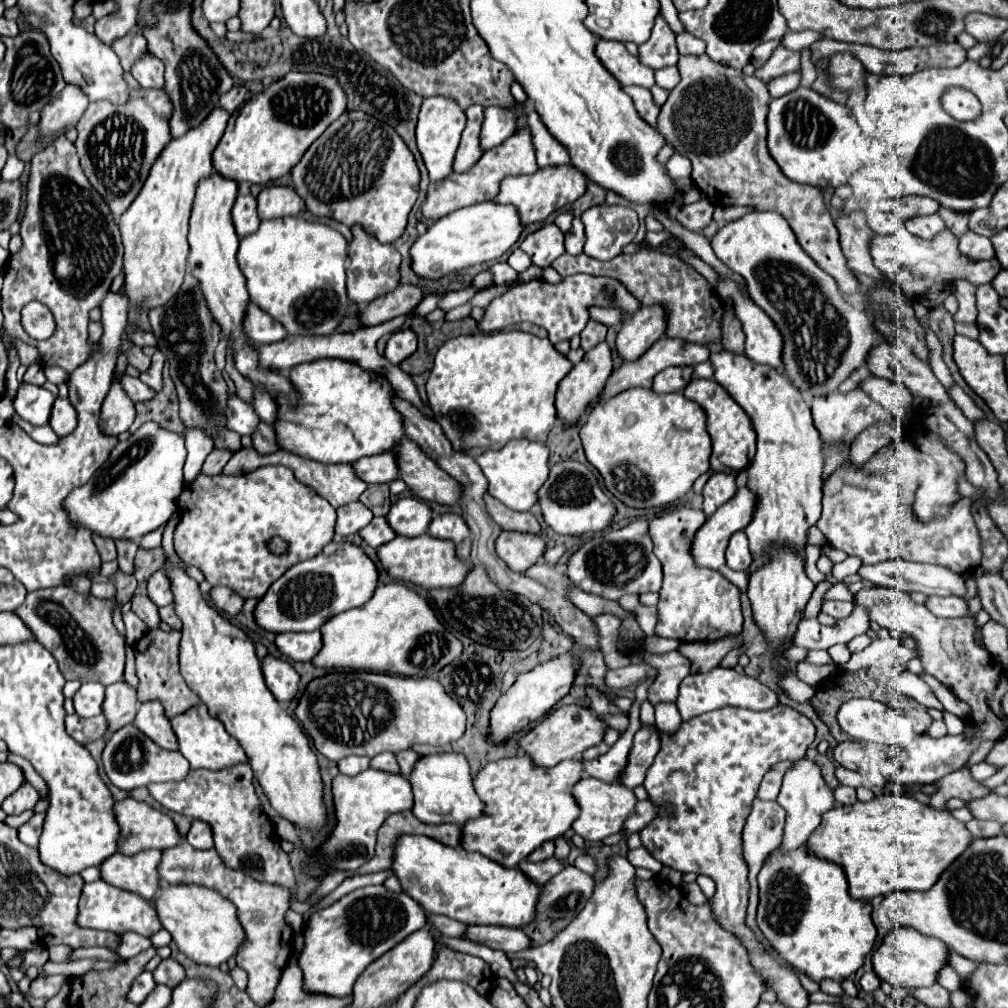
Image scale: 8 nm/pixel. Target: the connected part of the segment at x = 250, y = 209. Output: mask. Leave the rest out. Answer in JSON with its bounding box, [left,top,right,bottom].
[232,196,260,238]

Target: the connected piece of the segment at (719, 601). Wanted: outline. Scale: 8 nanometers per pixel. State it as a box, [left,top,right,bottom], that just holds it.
[648,508,743,642]

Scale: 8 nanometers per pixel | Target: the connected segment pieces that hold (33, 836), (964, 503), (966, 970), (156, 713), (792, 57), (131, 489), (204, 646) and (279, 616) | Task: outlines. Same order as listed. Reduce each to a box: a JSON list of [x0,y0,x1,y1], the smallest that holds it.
[[18,812,44,848],[818,460,982,574],[948,950,976,976],[134,702,178,750],[754,46,800,84],[62,422,186,542],[162,562,326,828],[254,542,378,634]]

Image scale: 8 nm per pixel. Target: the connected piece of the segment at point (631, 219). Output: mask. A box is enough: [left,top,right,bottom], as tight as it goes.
[582,206,638,262]

